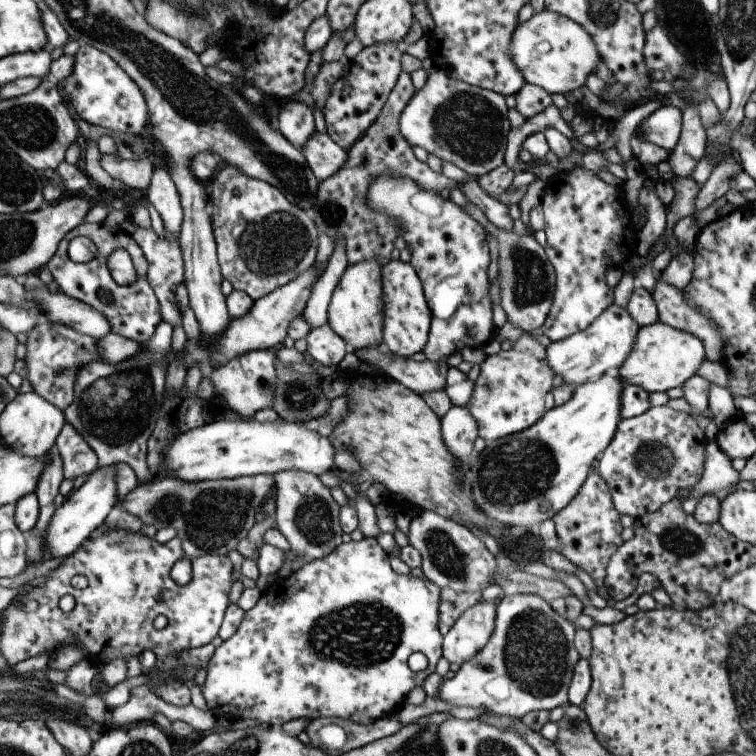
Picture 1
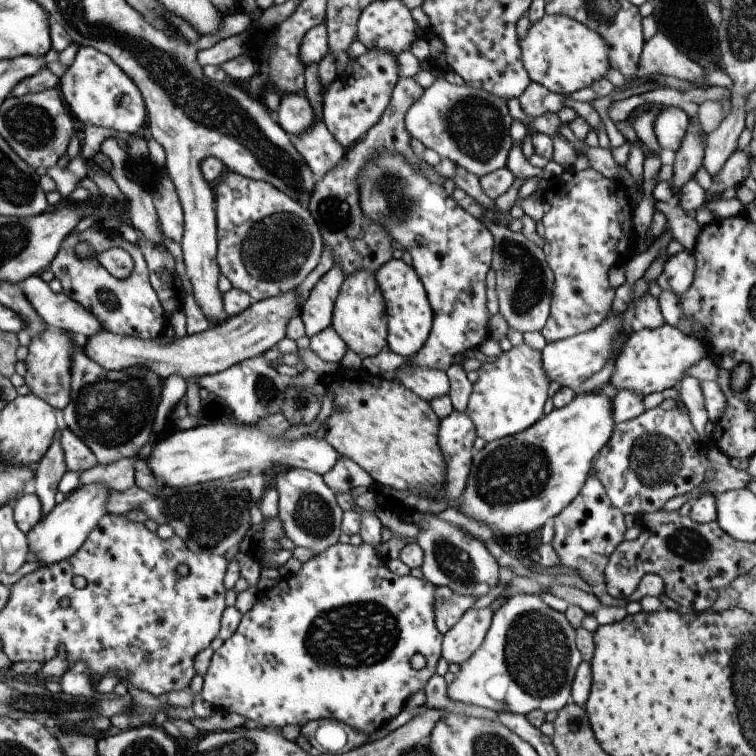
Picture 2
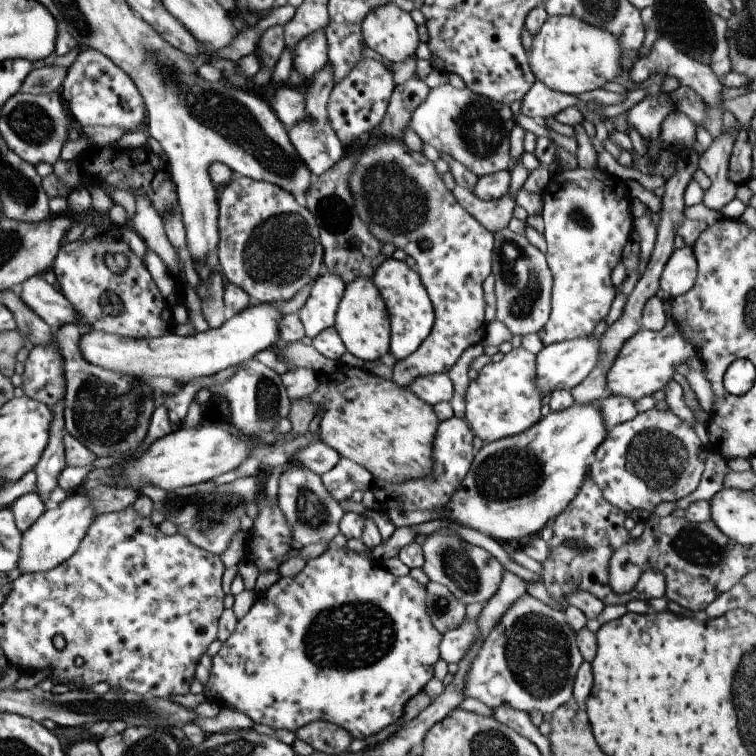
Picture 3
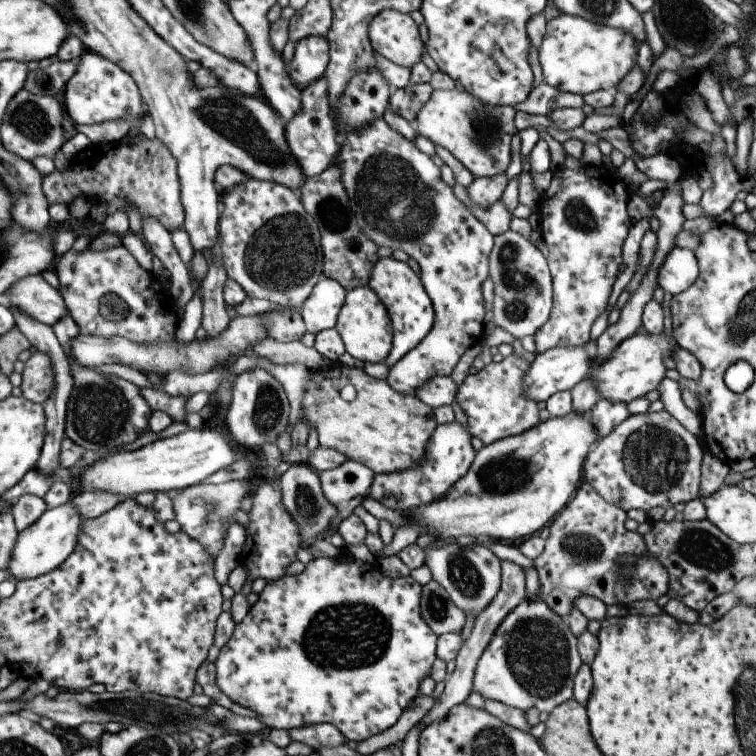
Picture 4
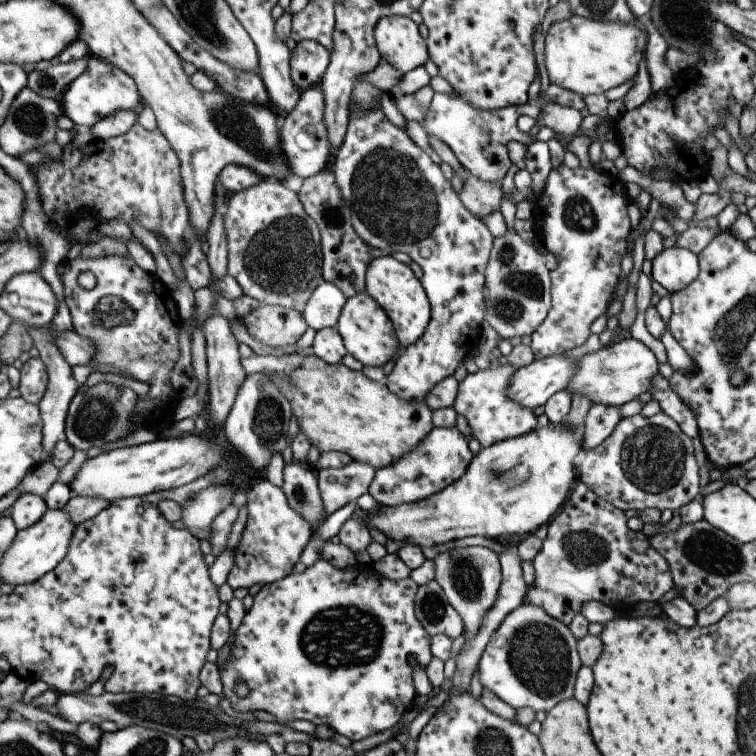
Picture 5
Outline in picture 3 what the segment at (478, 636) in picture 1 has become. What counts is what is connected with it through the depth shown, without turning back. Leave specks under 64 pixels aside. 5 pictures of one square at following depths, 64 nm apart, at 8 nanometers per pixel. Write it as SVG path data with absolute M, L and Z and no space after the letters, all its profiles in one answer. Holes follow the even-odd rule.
M466 618L457 629L449 630L443 635L439 644L440 659L447 663L457 663L473 645L473 642L477 641L478 635L477 619L469 622Z

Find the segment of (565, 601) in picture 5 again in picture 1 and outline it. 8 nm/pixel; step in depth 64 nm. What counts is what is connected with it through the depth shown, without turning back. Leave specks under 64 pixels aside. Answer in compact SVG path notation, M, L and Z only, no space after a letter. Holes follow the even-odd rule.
M593 470L589 473L580 490L578 490L578 494L572 498L570 504L561 512L558 512L552 520L556 525L554 528L556 528L556 539L558 540L555 545L556 551L592 577L594 584L596 584L598 595L606 600L607 606L624 611L626 607L636 605L637 600L642 595L650 595L656 588L660 588L661 584L654 575L644 573L635 581L637 586L625 600L614 601L607 594L605 578L610 558L624 544L620 536L623 529L620 517L619 512L615 510L612 494L610 494L610 488L606 485L606 480L596 470Z

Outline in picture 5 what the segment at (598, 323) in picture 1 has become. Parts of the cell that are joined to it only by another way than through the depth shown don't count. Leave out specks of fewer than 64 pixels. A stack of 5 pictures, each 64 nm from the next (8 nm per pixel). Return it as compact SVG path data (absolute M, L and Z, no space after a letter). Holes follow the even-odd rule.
M552 355L534 360L512 373L509 397L530 410L544 406L553 394L566 390L574 373L577 373L577 359Z

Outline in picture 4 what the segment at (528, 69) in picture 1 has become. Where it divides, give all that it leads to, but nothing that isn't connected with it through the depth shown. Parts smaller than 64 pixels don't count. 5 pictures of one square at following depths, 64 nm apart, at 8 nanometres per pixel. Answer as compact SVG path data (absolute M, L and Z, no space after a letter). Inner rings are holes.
M563 13L547 23L538 49L543 82L582 97L599 90L614 89L637 64L640 45L641 42L625 30Z

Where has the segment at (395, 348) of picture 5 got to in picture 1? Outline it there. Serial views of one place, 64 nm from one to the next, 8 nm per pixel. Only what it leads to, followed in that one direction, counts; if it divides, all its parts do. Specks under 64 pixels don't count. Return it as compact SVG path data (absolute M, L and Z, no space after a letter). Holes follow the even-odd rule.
M367 259L348 266L332 292L328 304L328 326L342 338L351 350L362 350L368 346L383 346L382 322L384 322L384 292L382 289L382 264Z

